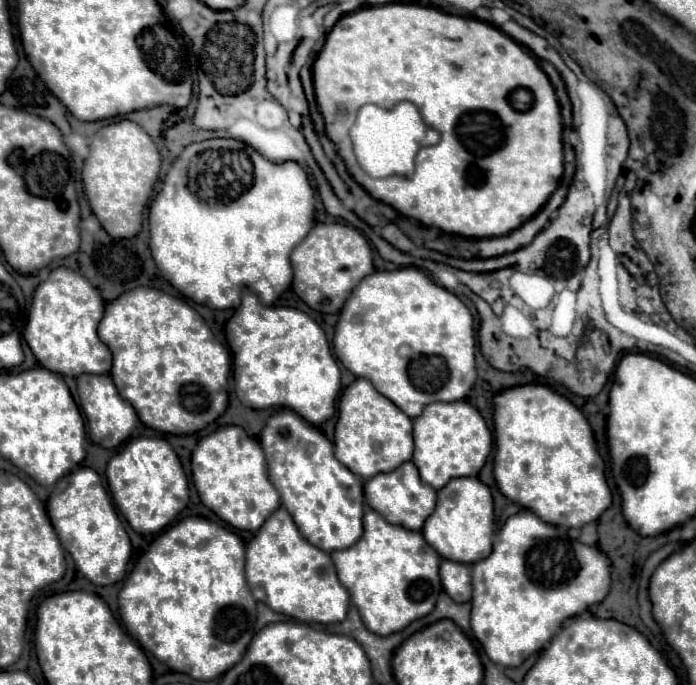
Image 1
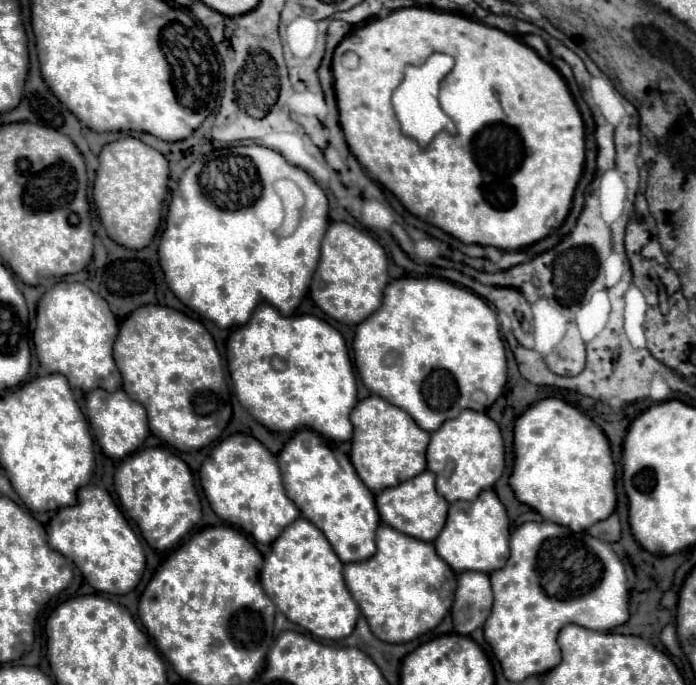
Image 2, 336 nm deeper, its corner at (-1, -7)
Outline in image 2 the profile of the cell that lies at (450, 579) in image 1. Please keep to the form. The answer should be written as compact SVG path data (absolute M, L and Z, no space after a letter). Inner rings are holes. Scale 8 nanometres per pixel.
M464 571L458 575L458 587L452 603L454 631L470 635L482 627L492 609L492 589L486 573Z

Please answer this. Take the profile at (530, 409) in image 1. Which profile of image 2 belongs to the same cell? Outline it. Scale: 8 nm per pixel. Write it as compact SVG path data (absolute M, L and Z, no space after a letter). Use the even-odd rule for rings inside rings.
M542 399L530 405L514 423L514 467L508 479L514 497L536 509L546 521L568 527L572 531L586 531L594 523L608 519L616 507L614 489L614 461L610 443L602 429L562 399Z

